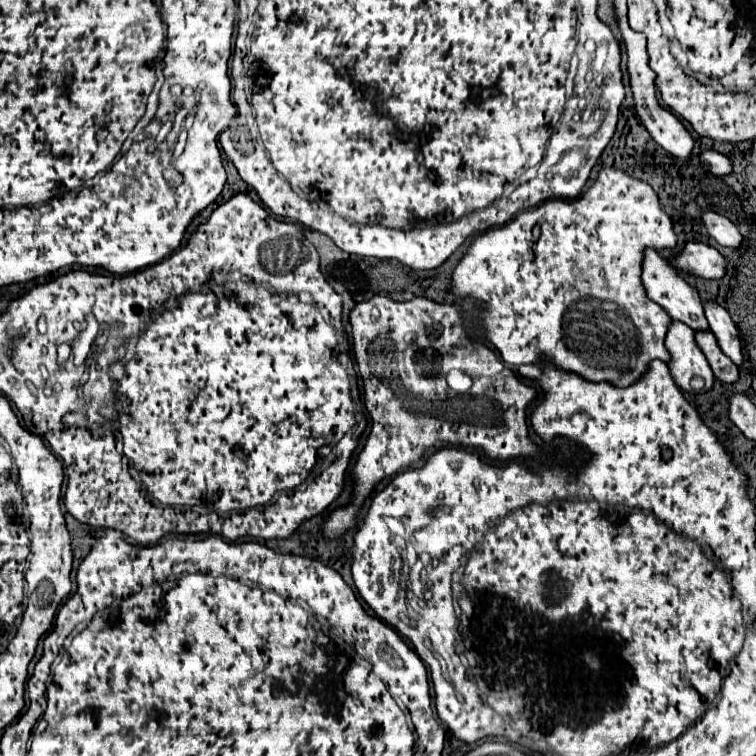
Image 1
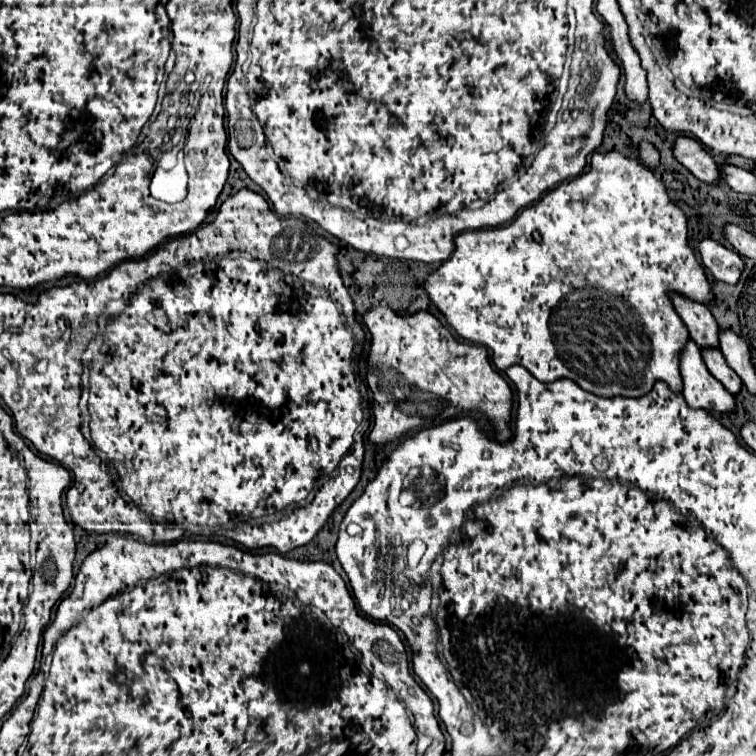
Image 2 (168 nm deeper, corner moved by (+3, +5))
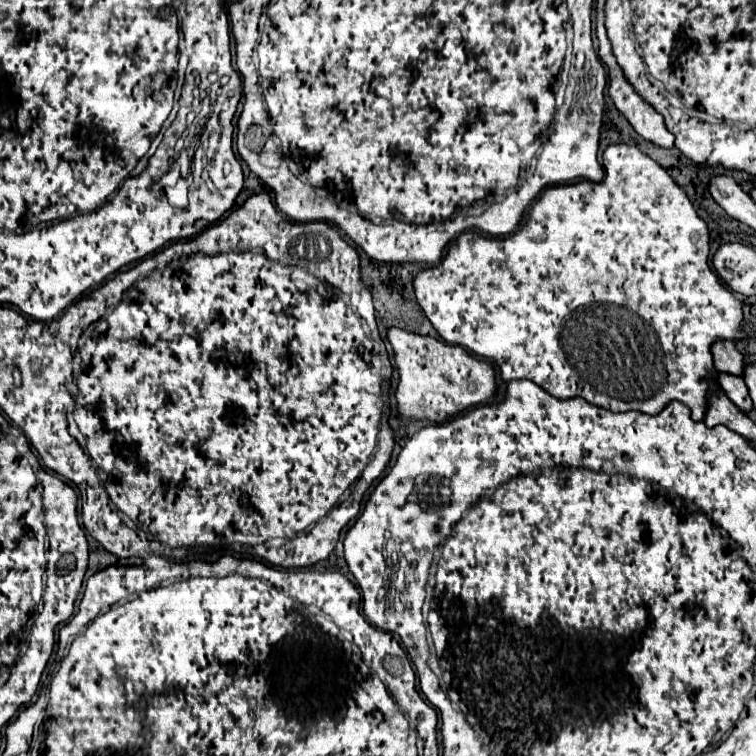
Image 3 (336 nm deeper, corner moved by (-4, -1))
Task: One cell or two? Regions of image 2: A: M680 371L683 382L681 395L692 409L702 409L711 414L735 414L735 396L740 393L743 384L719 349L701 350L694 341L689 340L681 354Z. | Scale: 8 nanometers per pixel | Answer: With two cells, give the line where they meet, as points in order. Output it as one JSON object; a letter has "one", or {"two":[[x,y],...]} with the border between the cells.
{"A":{"two":[[701,350],[701,356],[707,370],[730,393],[735,395]]}}

